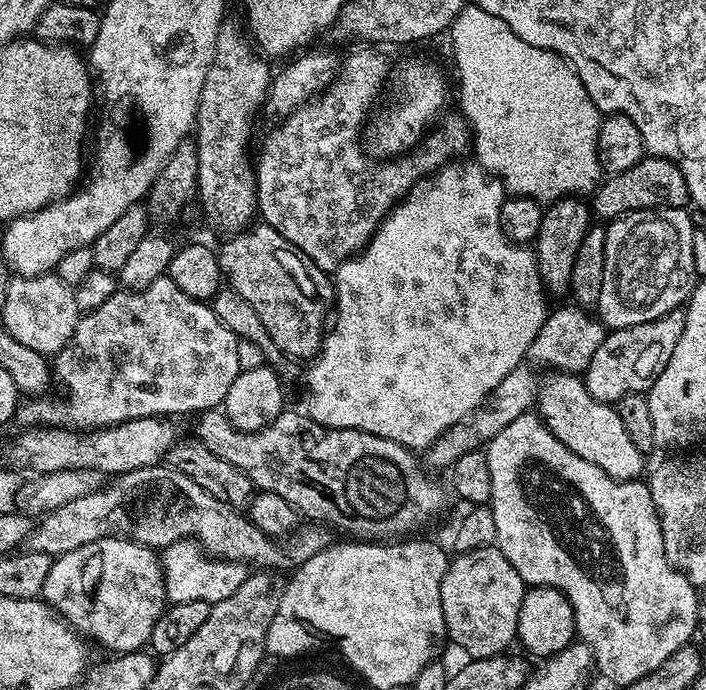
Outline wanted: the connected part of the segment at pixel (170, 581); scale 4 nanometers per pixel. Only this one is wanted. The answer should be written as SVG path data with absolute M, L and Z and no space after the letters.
M191 538L176 540L162 552L164 565L164 595L168 604L182 602L206 602L210 606L230 598L250 575L245 565L237 560L217 560L209 556L198 541Z

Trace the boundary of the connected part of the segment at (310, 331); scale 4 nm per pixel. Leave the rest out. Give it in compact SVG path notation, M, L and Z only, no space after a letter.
M253 223L239 232L231 233L225 240L228 241L218 248L218 255L220 270L227 287L250 305L265 326L266 334L285 357L297 356L298 359L307 361L315 356L324 340L326 321L329 319L330 305L334 300L333 281L321 272L318 266L314 266L314 262L302 256L293 244L286 242L286 238L282 238L282 234L278 234L278 230L274 230L274 226L269 224Z

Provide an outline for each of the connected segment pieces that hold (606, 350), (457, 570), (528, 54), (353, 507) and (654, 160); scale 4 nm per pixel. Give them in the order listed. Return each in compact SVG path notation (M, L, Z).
M678 307L654 322L609 331L602 346L594 350L594 358L590 358L590 366L582 374L588 393L595 400L610 405L615 405L616 401L631 392L647 393L658 374L662 374L666 362L670 362L670 354L674 354L674 346L678 346L683 329L684 308Z
M489 546L475 548L451 557L446 574L442 578L440 593L442 594L442 614L444 615L444 631L447 639L452 640L465 652L465 657L486 659L487 656L498 656L509 651L508 647L516 640L518 614L522 610L522 598L526 591L523 578L506 562L499 548Z
M474 2L465 3L458 18L454 18L450 29L451 36L452 56L456 59L456 72L460 75L461 109L459 108L459 111L468 121L470 141L472 140L473 146L476 147L475 163L481 164L492 176L497 176L504 183L505 189L513 196L525 196L531 200L551 202L562 200L565 196L584 194L580 192L591 193L597 187L602 176L598 162L598 130L602 113L599 108L594 106L590 94L586 94L586 86L582 86L582 82L576 77L576 71L572 69L571 64L567 60L563 60L561 56L557 56L555 52L538 46L530 46L530 42L522 42L522 38L518 38L518 34L514 34L514 30L510 30L510 26L506 26L506 22L502 22L502 18L494 18L494 14L486 14L486 10L482 10Z
M219 407L209 408L207 412L199 413L196 424L195 439L201 440L210 450L214 450L214 454L218 454L218 458L226 458L226 462L230 462L230 466L238 466L238 470L242 470L242 474L246 474L246 478L252 480L253 485L259 491L269 492L270 494L278 494L278 498L286 498L286 502L290 502L290 506L296 508L297 513L301 517L309 516L309 521L319 522L321 525L327 526L329 529L335 530L337 533L345 532L345 537L355 538L360 542L396 542L401 538L411 537L419 528L430 523L436 515L444 508L444 492L424 473L425 465L415 460L413 453L407 448L403 448L396 440L386 440L381 436L375 436L369 432L362 430L350 430L349 428L327 428L318 422L314 422L303 411L288 412L281 411L280 415L274 420L269 420L268 425L259 428L253 432L243 432L238 430L228 421L226 415Z
M645 155L630 169L608 176L593 191L590 198L590 210L595 219L611 222L626 213L642 209L684 208L689 205L689 202L689 188L678 166L670 159Z

